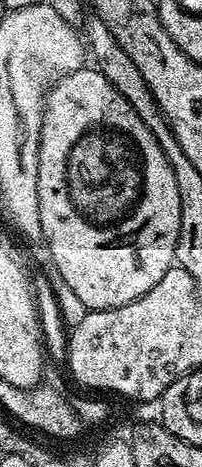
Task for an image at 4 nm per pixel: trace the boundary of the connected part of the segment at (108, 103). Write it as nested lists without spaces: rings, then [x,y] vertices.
[[[97,69],[71,71],[69,75],[61,76],[49,88],[44,99],[42,113],[36,193],[40,197],[40,225],[52,261],[56,269],[60,269],[60,277],[68,281],[72,293],[80,297],[80,301],[87,309],[103,311],[120,305],[128,305],[144,293],[148,293],[148,289],[152,289],[152,285],[156,285],[156,281],[160,281],[160,277],[164,277],[164,273],[168,273],[168,269],[175,266],[176,237],[180,233],[180,193],[176,190],[176,177],[172,173],[172,165],[168,165],[168,157],[164,157],[164,149],[160,149],[160,141],[152,137],[148,125],[140,121],[136,109],[132,109],[132,105],[128,105],[128,101],[124,101],[124,97],[116,93],[112,85],[108,85],[108,77],[104,77],[102,71]]]

